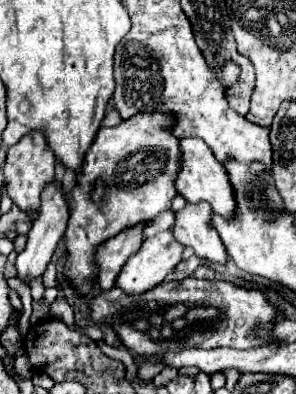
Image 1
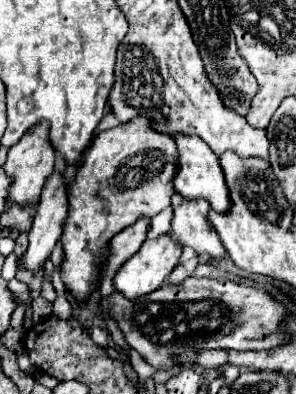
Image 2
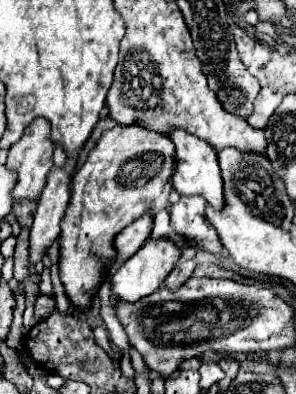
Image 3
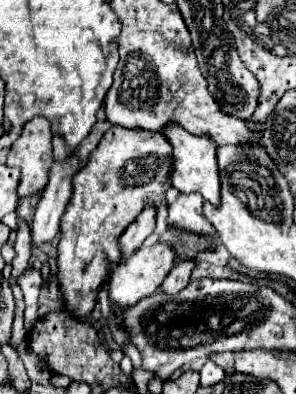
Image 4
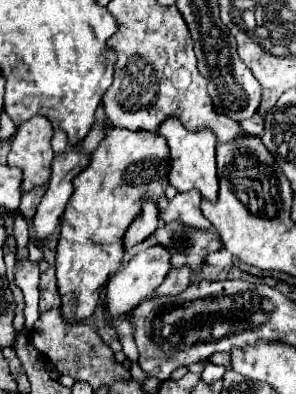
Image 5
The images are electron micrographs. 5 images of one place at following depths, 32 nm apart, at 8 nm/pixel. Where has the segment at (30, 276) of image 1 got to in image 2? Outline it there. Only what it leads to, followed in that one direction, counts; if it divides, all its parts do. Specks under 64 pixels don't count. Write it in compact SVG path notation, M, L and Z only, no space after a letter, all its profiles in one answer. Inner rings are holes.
M54 172L54 176L48 178L42 190L38 212L28 232L28 250L18 258L20 268L30 270L32 274L44 268L46 260L50 260L50 254L64 232L66 216L68 190L64 186L64 178Z

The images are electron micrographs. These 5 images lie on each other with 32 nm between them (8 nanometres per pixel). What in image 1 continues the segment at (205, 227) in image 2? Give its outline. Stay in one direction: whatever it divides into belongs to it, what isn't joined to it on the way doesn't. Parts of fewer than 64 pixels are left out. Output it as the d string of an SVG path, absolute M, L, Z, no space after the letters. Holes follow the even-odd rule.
M206 202L186 204L184 210L176 212L174 236L184 246L190 246L208 264L224 266L228 262L226 248L212 228L212 208Z

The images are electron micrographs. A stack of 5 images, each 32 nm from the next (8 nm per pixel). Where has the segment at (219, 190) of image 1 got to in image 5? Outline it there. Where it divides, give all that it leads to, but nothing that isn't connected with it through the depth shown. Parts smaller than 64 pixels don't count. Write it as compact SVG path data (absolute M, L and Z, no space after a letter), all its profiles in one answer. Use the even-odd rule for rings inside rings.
M168 118L160 128L158 134L166 138L170 146L170 172L168 180L178 192L190 192L196 188L202 198L216 202L218 196L218 172L216 172L216 138L210 130L188 132L176 118Z

